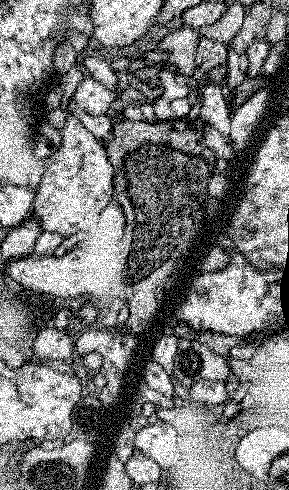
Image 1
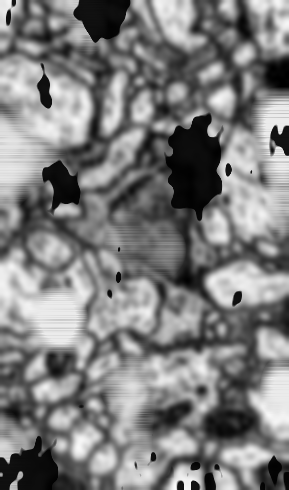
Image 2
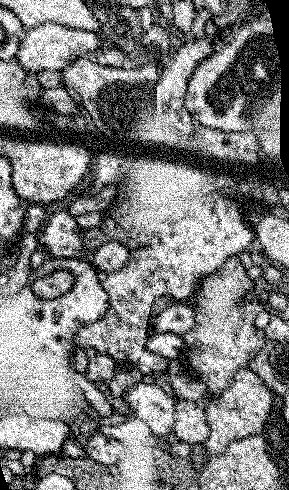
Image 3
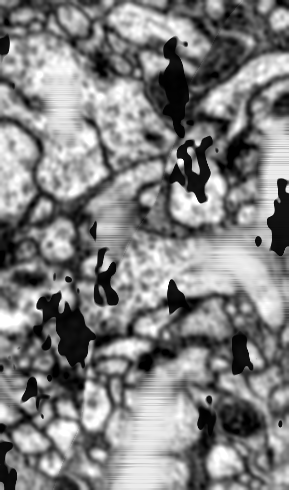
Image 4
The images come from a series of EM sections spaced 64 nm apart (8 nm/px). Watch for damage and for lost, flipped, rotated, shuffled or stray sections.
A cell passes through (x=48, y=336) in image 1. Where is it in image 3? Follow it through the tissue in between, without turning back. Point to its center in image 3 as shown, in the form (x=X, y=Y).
(x=278, y=238)

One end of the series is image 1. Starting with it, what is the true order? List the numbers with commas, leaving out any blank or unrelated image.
1, 2, 3, 4

